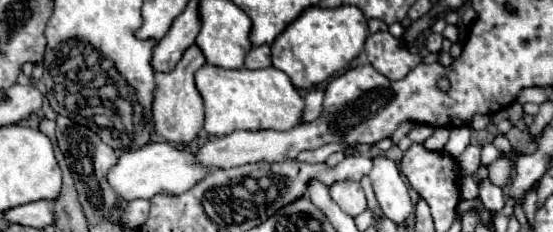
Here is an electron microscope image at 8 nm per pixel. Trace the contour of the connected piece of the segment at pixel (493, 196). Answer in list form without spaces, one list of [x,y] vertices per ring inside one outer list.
[[[479,167],[477,175],[481,177],[479,197],[481,197],[483,205],[485,205],[489,211],[501,211],[501,209],[505,207],[505,197],[503,197],[501,187],[493,185],[493,183],[487,179],[487,167]]]

